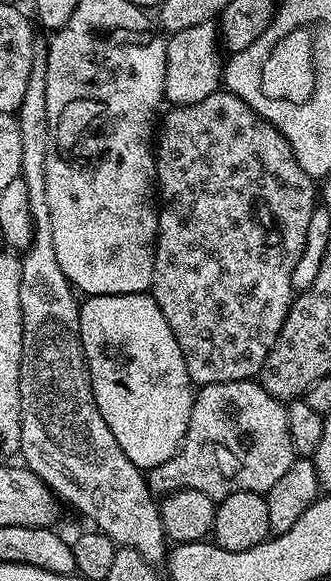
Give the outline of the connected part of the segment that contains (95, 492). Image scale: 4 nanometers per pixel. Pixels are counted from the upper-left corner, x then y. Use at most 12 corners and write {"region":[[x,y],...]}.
{"region":[[46,52],[17,114],[21,461],[116,546],[169,552],[144,470],[101,419],[45,171]]}

